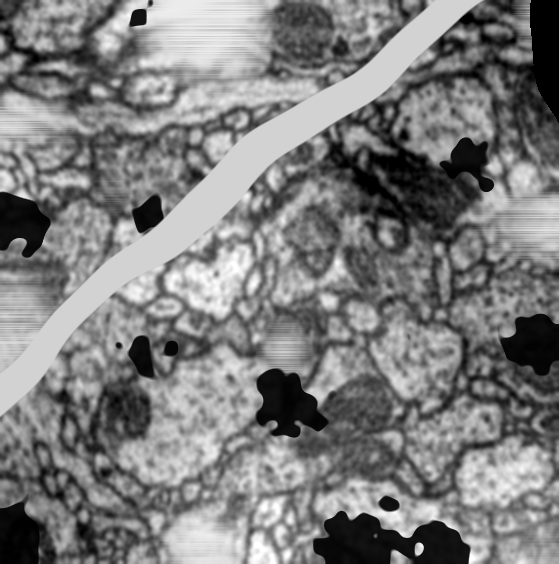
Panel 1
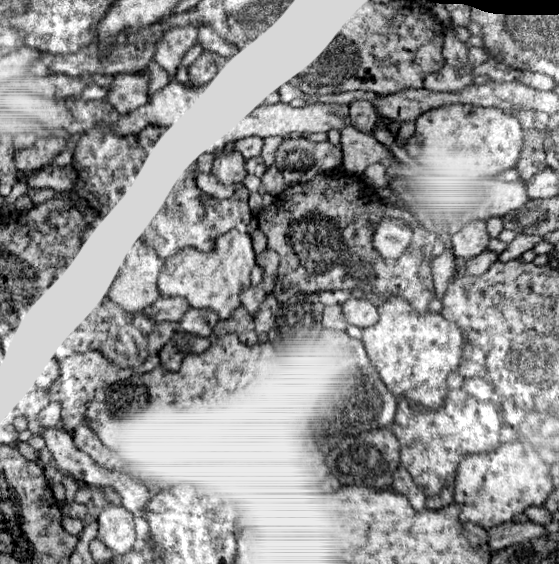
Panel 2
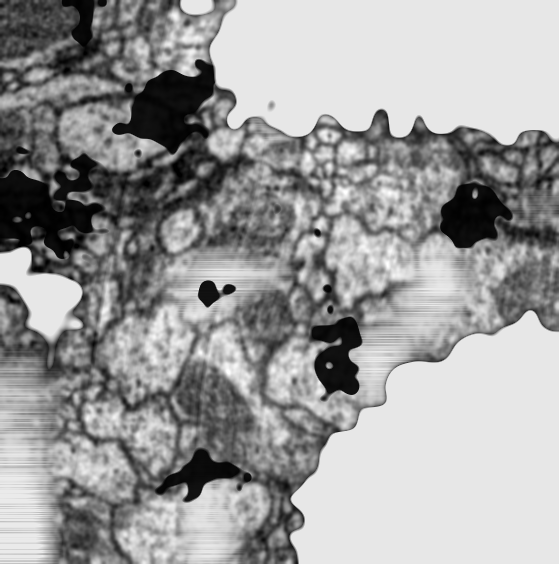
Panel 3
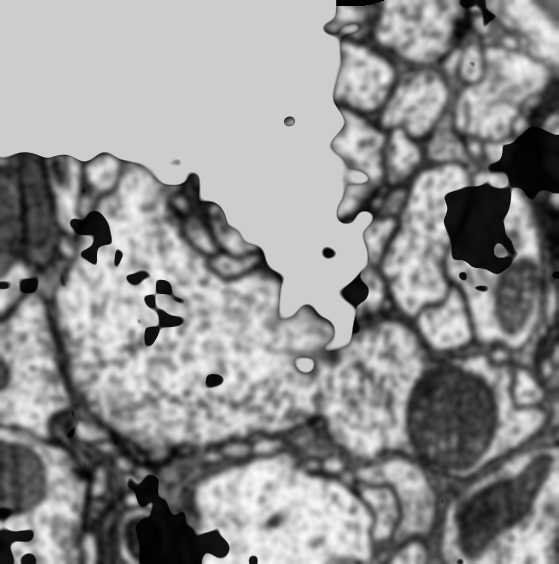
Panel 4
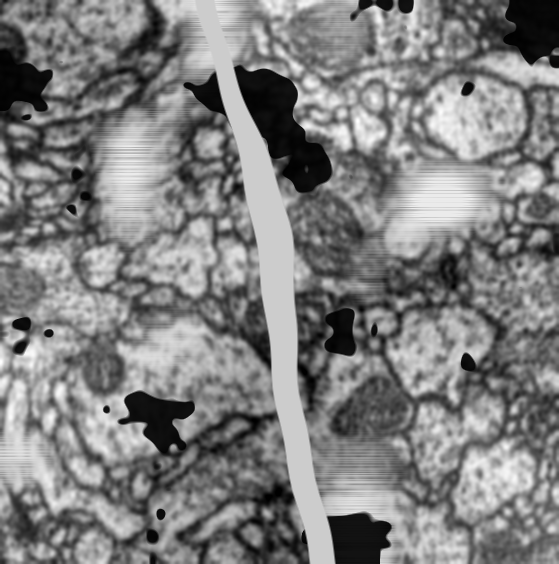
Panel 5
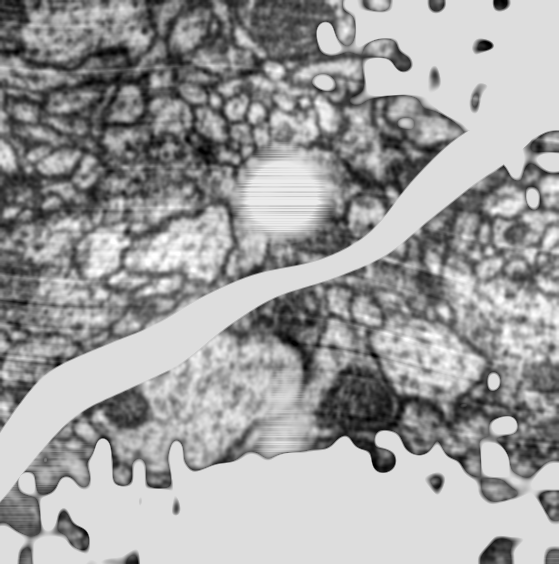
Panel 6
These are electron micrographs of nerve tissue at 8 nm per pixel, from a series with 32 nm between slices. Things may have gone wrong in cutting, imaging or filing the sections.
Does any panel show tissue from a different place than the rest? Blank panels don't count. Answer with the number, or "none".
4

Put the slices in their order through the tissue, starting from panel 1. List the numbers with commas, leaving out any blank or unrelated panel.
1, 2, 3, 5, 6

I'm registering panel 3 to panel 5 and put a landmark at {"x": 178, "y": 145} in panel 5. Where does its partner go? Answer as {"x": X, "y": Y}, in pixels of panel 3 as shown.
{"x": 379, "y": 144}

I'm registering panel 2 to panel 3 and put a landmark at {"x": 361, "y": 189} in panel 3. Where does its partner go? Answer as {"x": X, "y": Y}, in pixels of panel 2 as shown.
{"x": 219, "y": 206}

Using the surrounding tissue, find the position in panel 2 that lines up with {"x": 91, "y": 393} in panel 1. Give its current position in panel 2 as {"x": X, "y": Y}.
{"x": 84, "y": 385}

